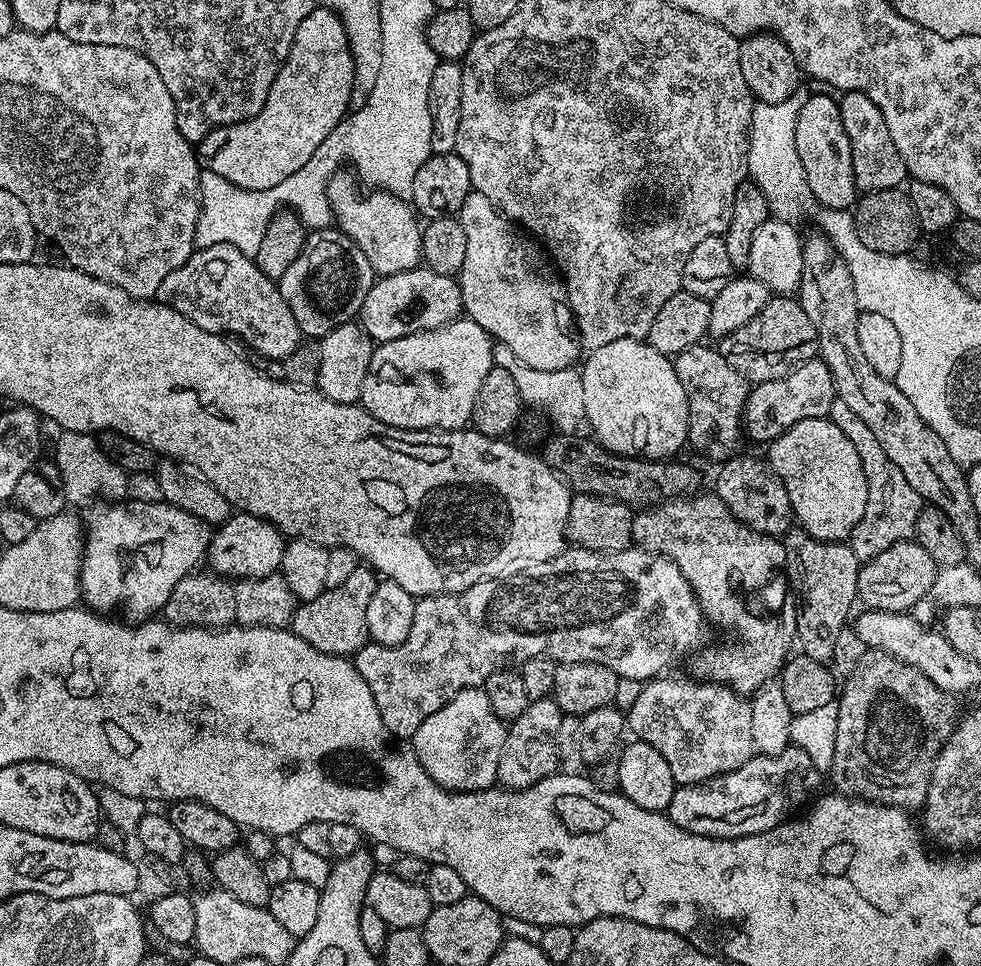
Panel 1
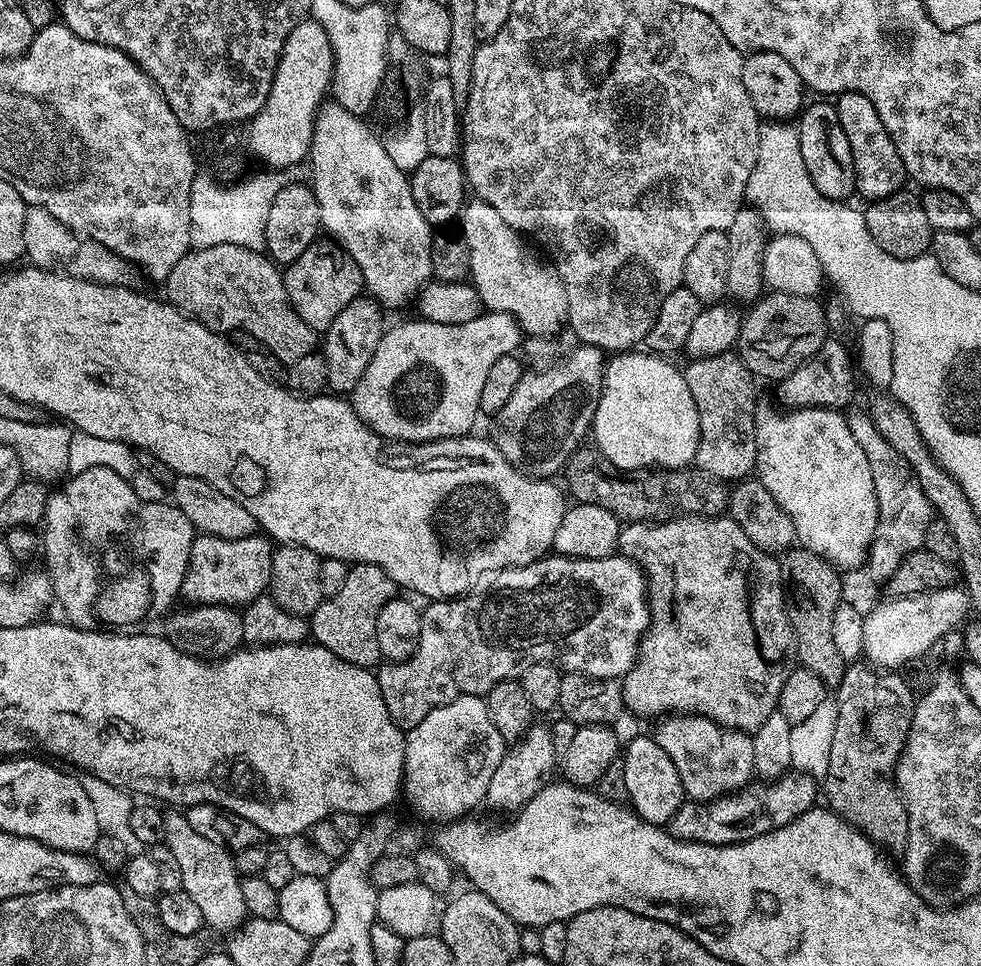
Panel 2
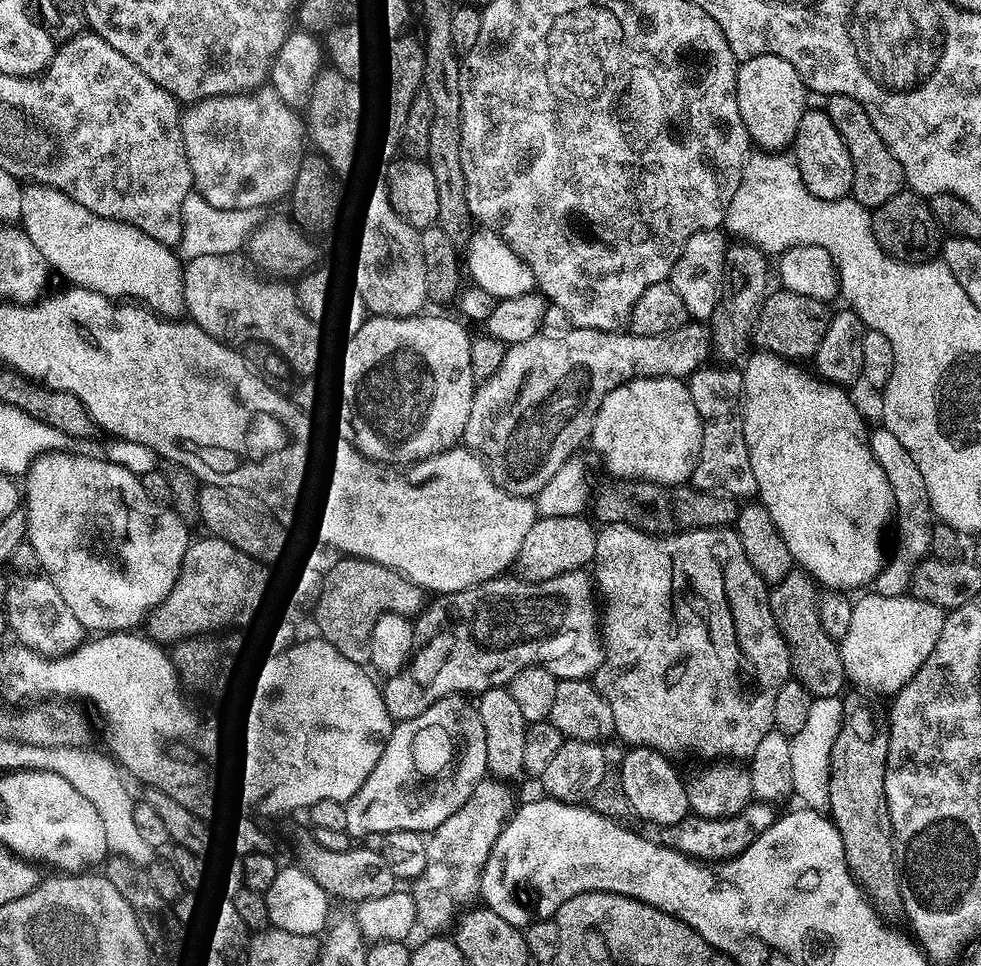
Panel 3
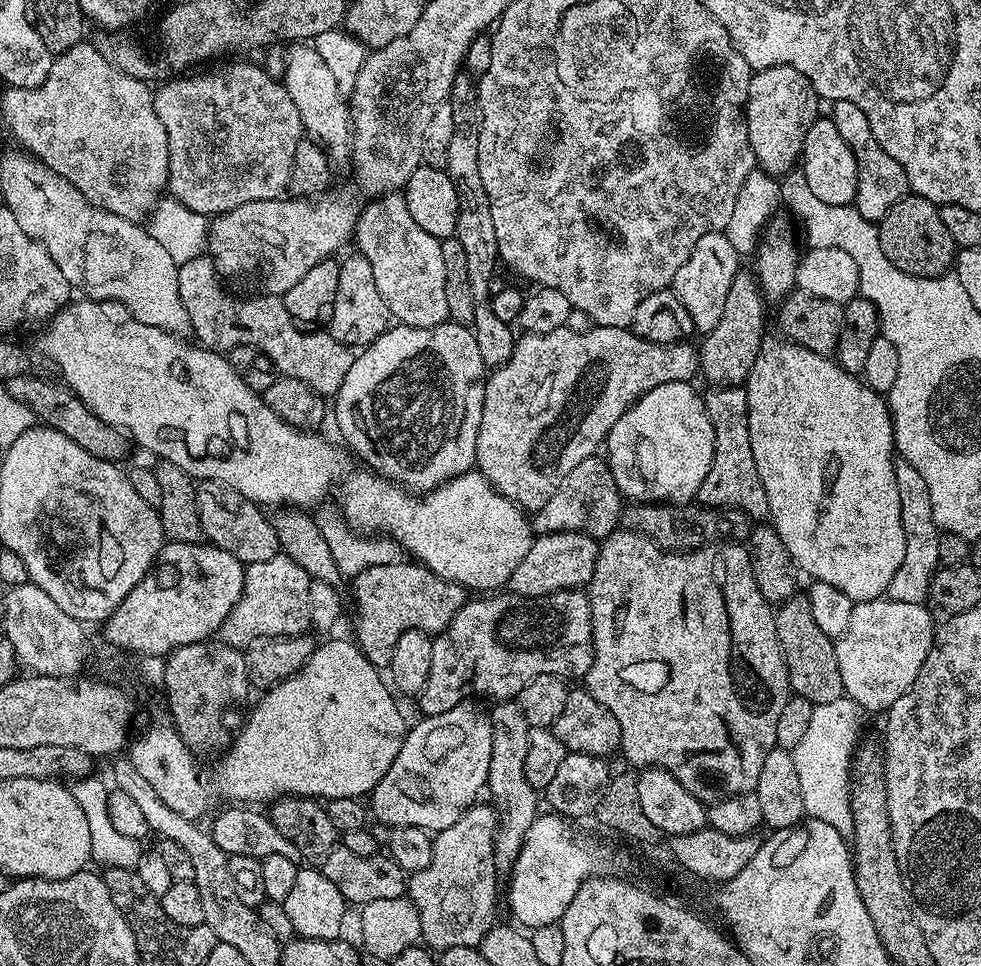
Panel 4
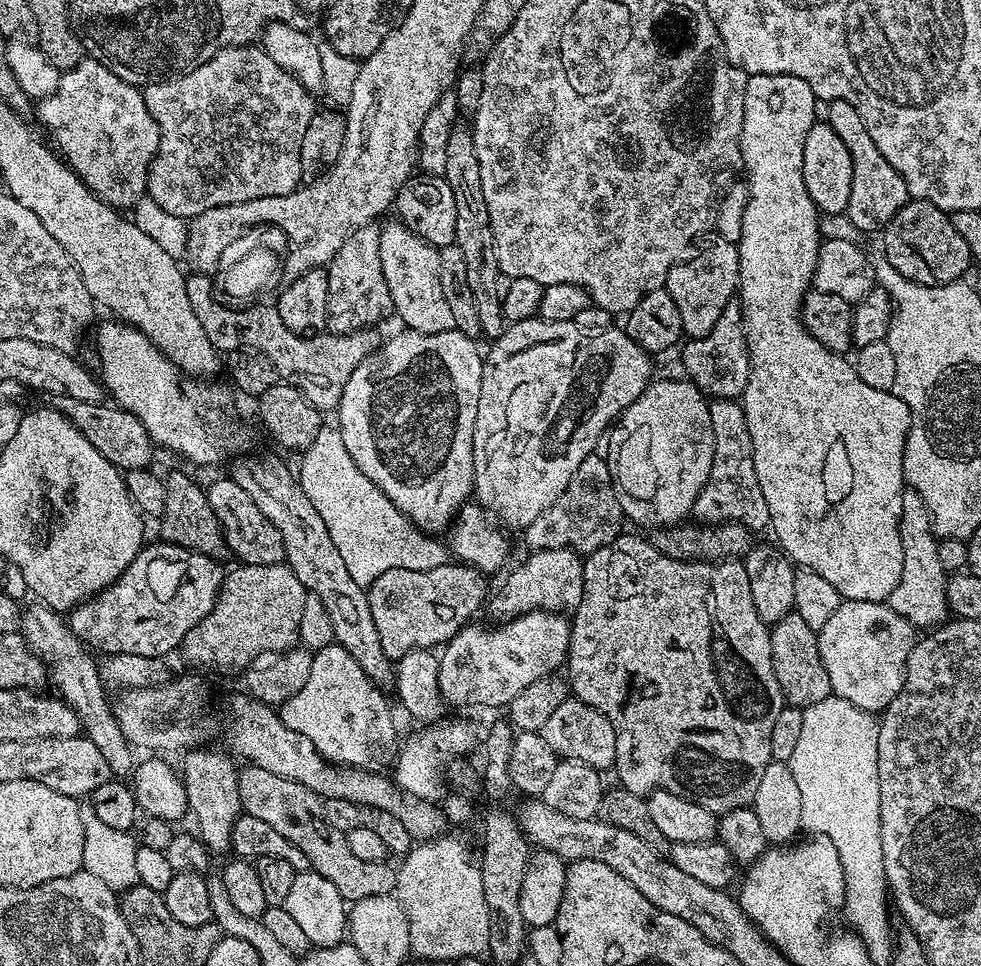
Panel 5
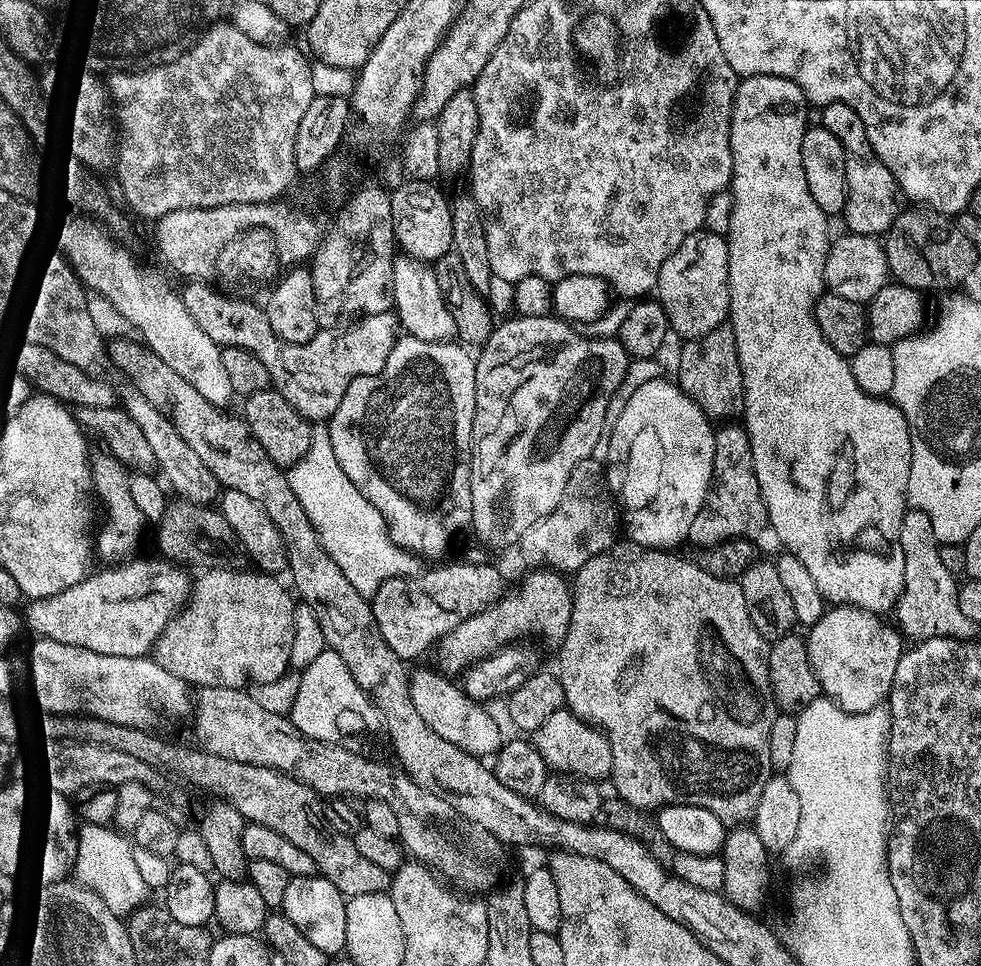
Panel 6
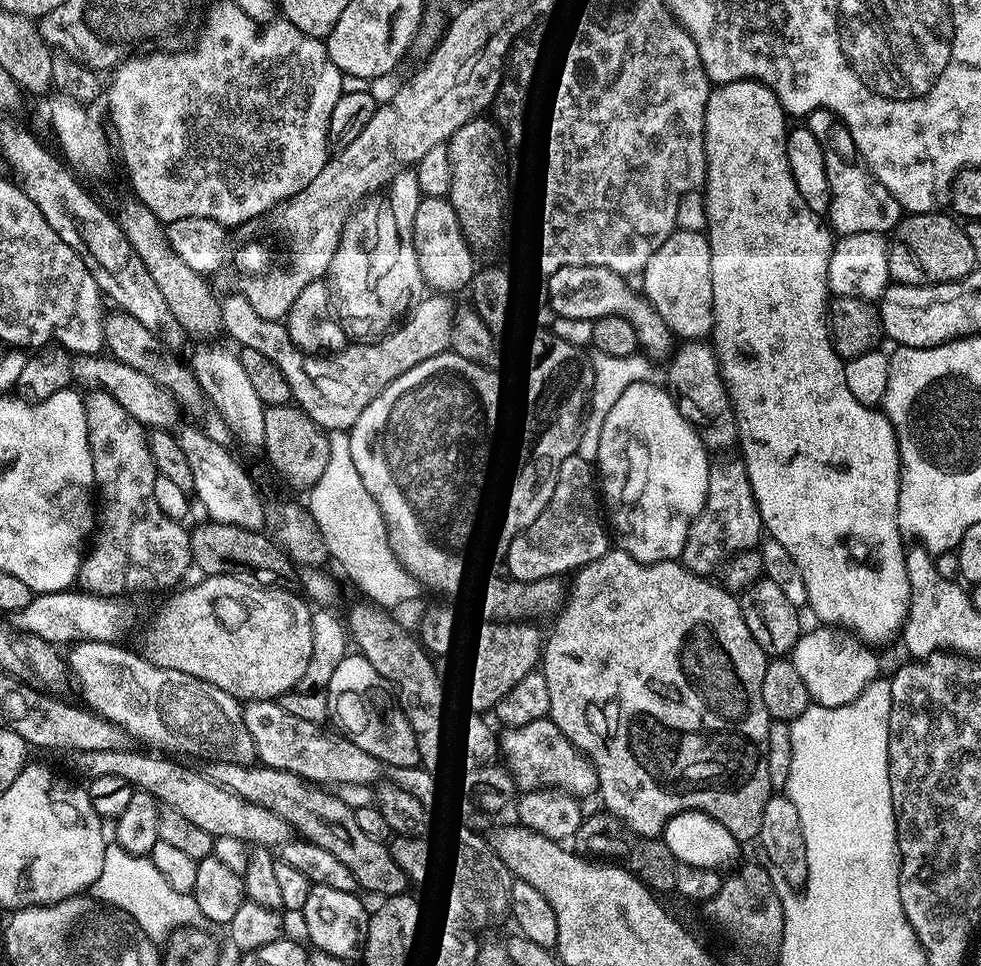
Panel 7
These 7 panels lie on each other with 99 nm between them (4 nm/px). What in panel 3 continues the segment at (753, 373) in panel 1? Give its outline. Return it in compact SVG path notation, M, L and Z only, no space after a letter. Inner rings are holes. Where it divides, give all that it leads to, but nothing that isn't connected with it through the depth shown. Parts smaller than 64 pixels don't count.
M787 290L769 291L765 298L761 312L756 315L756 326L754 329L754 344L757 349L765 352L772 352L775 356L789 362L804 362L807 358L815 357L818 346L822 342L822 338L828 329L828 321L830 319L829 305L823 300L815 300L814 298L806 298L802 294L794 294Z

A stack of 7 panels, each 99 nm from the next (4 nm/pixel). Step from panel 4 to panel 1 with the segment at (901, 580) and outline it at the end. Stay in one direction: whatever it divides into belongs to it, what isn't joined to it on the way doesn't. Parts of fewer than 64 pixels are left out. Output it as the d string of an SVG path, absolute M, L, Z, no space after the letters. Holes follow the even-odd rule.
M839 399L833 402L830 418L834 426L838 426L838 430L842 430L842 434L850 442L854 442L858 450L858 458L862 458L862 470L868 479L866 510L858 526L854 526L850 537L854 554L863 562L882 554L882 550L894 546L894 542L902 542L915 537L922 501L920 495L914 490L914 486L910 486L910 482L902 478L902 470L898 470L898 466L894 466L890 458L886 458L886 450L878 446L878 438L874 438L874 433L867 428L866 422L862 422L862 418L858 418L858 414L854 414L854 410L846 406L846 402Z

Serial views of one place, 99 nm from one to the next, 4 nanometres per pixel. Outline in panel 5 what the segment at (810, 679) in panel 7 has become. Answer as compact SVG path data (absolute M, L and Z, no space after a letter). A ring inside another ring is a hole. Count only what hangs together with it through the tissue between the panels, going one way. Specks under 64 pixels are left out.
M844 600L818 630L822 666L835 695L864 712L883 713L904 688L904 667L918 639L917 629L887 603L879 600Z

